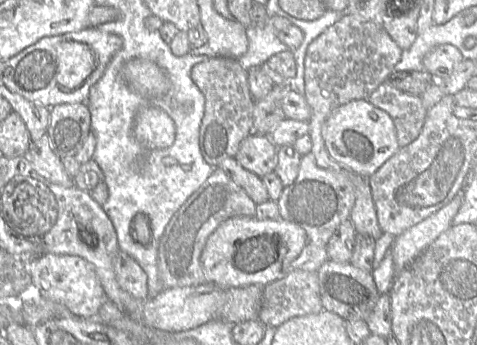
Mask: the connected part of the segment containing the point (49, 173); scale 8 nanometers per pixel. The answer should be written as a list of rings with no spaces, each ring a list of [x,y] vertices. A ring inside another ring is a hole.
[[[47,133],[37,140],[31,140],[25,156],[36,172],[49,182],[63,187],[75,186],[74,179],[66,173],[62,160],[52,150]]]

